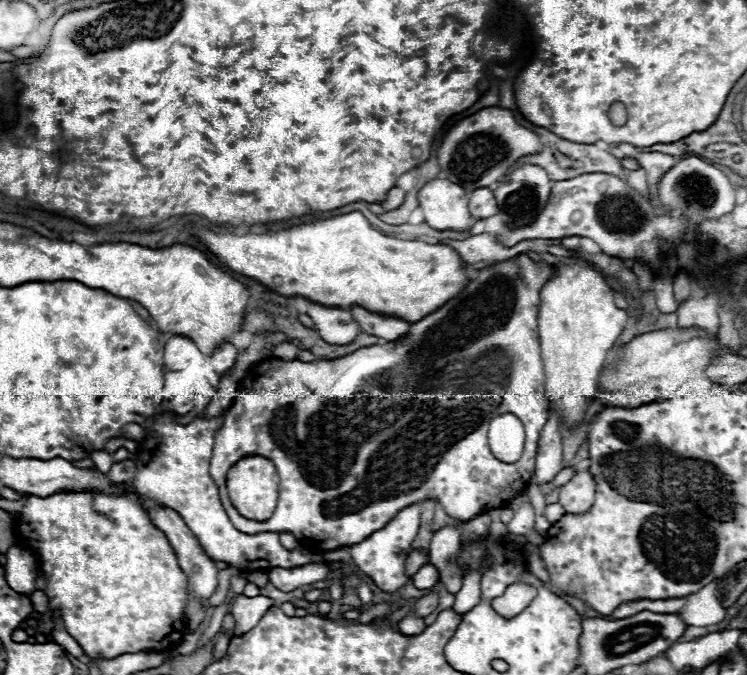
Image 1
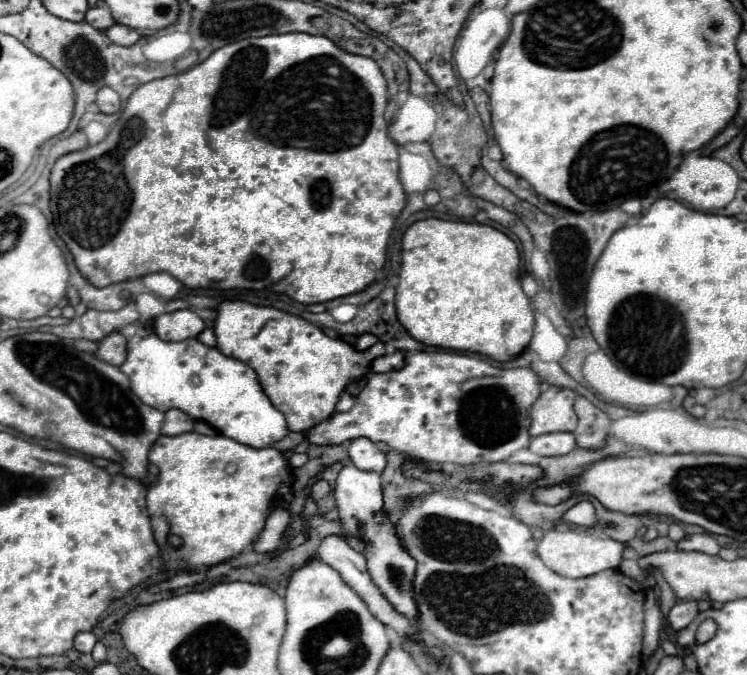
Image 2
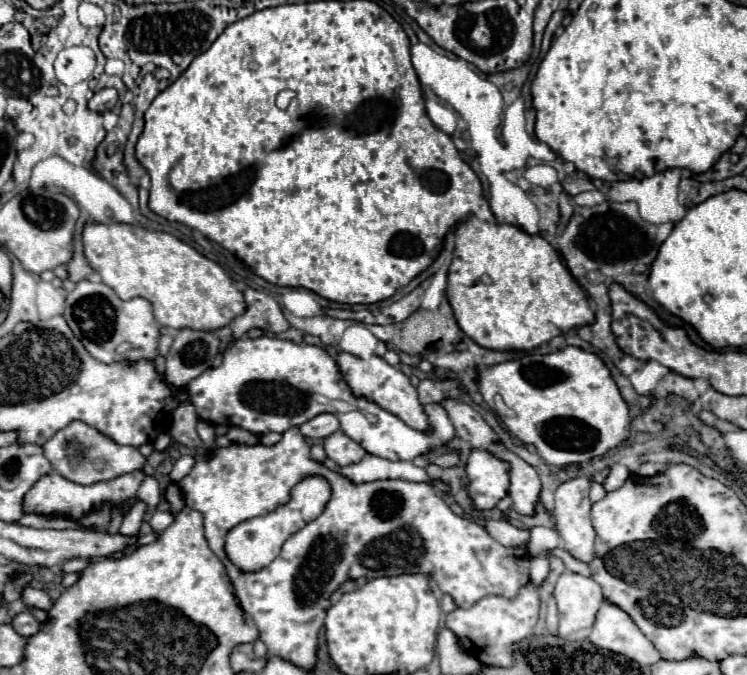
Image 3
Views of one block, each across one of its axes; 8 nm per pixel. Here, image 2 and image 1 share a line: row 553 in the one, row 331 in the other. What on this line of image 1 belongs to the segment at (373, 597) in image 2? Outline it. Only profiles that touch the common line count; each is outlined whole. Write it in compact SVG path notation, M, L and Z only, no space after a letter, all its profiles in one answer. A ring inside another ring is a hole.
M306 300L306 306L316 330L328 344L348 344L360 332L360 326L352 320L352 314L344 308L328 308L310 300Z

